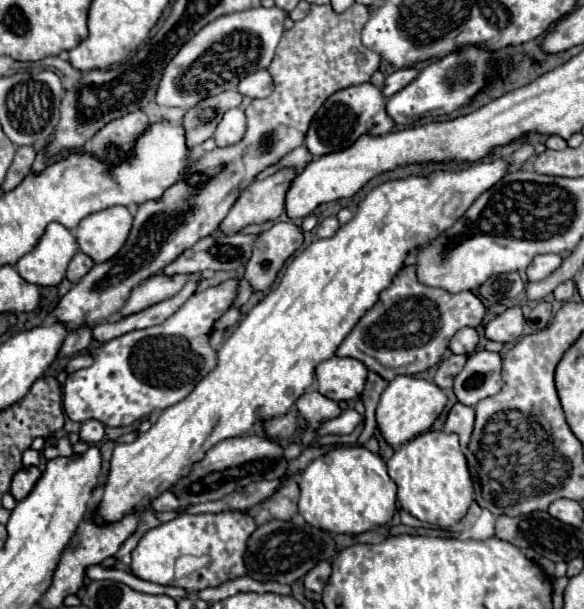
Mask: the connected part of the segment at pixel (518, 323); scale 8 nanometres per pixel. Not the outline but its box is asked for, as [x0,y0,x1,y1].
[485,306,525,342]

